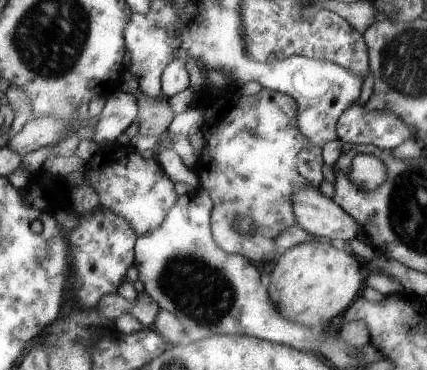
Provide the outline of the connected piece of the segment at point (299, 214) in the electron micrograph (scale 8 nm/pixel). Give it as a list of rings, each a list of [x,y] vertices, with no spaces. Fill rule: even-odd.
[[[302,189],[294,196],[294,212],[297,219],[296,224],[300,225],[312,238],[333,240],[342,239],[349,242],[361,233],[358,220],[341,207],[337,202],[328,199],[320,190]]]

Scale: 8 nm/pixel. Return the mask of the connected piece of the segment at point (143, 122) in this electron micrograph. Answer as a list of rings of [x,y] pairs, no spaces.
[[[141,94],[138,100],[140,114],[137,117],[140,136],[165,136],[168,133],[167,128],[176,116],[168,103],[170,99]]]

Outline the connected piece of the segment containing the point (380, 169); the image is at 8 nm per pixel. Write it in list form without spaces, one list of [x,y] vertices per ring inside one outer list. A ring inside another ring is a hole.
[[[357,153],[351,162],[348,178],[358,190],[375,190],[387,179],[387,168],[380,158],[372,154]]]

